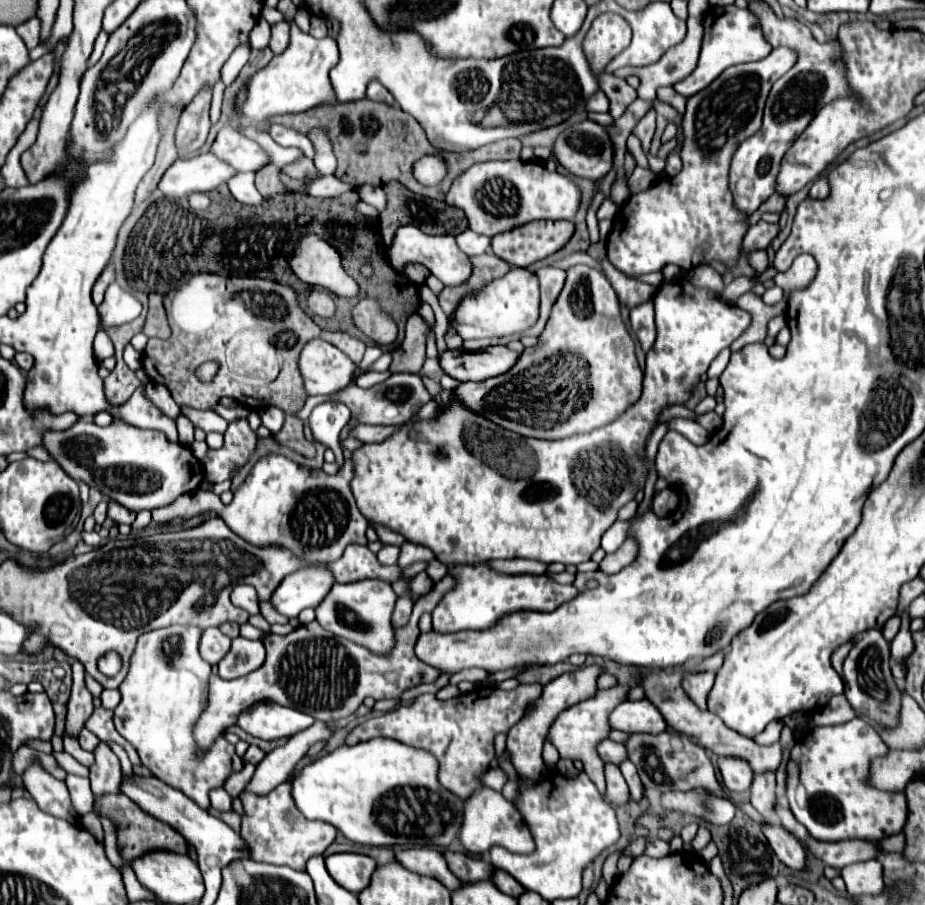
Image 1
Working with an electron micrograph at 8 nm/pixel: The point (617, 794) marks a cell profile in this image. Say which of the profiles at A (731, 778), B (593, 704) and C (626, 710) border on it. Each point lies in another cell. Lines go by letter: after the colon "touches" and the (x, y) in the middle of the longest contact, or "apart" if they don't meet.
A: apart
B: touches (604, 778)
C: apart

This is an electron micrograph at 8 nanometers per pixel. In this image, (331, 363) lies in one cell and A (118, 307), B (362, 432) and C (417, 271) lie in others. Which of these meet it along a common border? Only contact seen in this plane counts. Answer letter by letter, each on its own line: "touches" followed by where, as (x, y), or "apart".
A: apart
B: apart
C: apart

